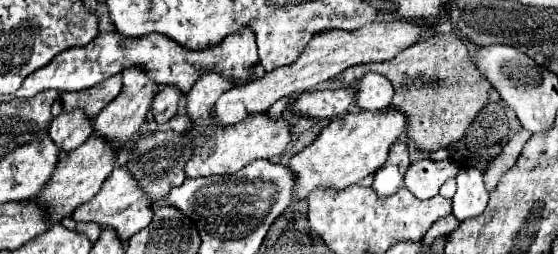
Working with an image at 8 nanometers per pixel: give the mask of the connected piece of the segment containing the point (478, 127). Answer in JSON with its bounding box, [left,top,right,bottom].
[448,88,522,174]

